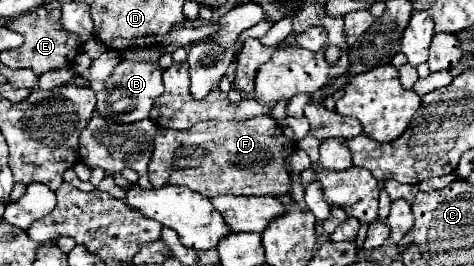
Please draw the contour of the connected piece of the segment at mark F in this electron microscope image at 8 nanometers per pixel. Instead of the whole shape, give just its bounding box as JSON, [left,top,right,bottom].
[149,116,295,198]

